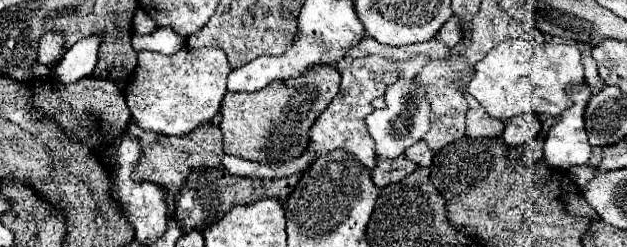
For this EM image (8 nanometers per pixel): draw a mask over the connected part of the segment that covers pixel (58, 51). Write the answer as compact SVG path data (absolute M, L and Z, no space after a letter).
M46 32L40 36L38 50L36 50L36 58L40 64L54 66L64 58L64 54L66 54L64 38L60 32Z

